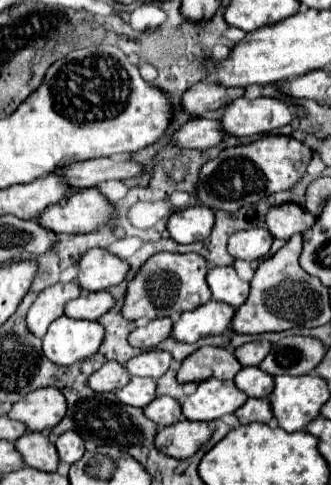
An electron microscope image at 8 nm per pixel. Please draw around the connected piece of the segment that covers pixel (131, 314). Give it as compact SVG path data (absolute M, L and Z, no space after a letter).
M156 253L152 255L136 273L136 277L128 283L124 305L120 309L122 317L128 321L136 319L160 319L160 317L174 317L192 311L210 301L208 283L204 283L204 275L208 273L208 263L200 259L200 255L178 255L178 253Z

